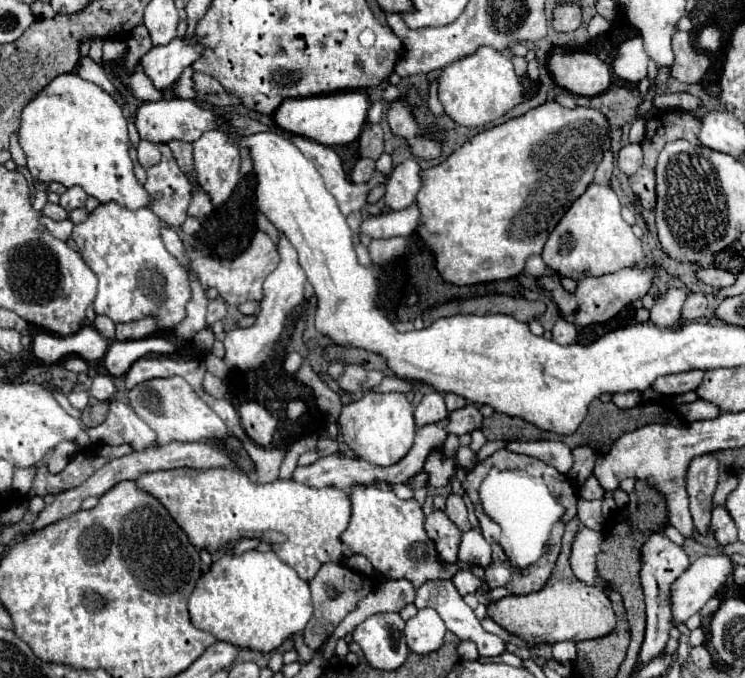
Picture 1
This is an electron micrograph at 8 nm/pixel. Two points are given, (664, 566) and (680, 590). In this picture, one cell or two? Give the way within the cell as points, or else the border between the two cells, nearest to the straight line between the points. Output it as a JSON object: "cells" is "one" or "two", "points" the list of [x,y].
{"cells":"two","points":[[674,626],[673,622],[671,621],[670,614],[670,586],[689,568],[690,562]]}

